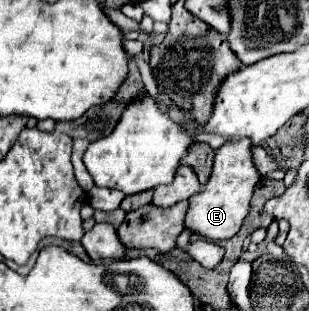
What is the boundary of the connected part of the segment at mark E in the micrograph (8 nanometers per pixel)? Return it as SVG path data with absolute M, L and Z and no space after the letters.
M248 138L226 142L224 146L220 146L216 150L210 180L206 182L202 192L190 196L190 200L188 200L190 208L188 208L186 220L184 220L186 230L196 232L210 240L228 240L240 230L240 226L248 214L248 208L250 208L250 198L252 198L254 186L260 180L260 174L254 168L250 150L252 150L252 144Z

